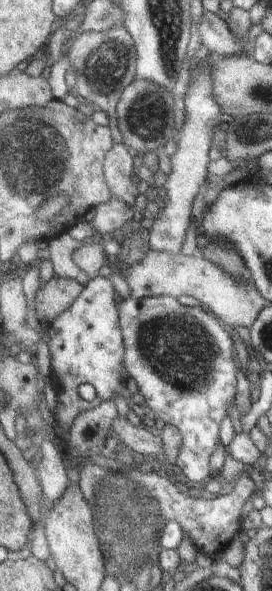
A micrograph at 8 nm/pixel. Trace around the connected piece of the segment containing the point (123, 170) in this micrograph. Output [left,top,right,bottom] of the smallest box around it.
[105,143,143,206]

